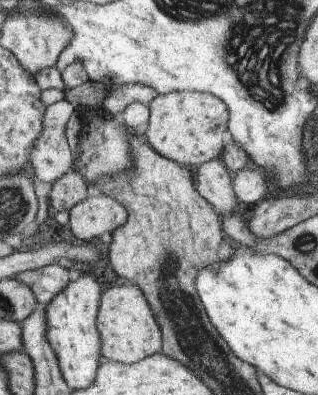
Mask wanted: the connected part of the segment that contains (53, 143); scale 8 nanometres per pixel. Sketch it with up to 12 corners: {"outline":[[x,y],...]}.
{"outline":[[65,100],[42,113],[28,153],[32,175],[54,183],[71,169]]}

